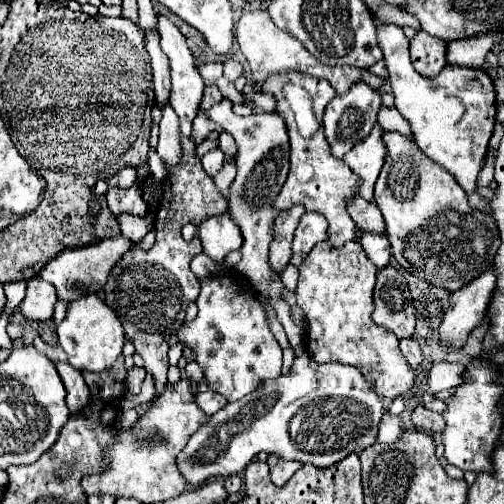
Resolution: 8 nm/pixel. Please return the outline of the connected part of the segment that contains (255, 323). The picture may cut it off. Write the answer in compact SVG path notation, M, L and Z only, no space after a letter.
M215 275L201 283L197 299L199 313L193 323L183 325L177 335L195 351L207 385L227 401L237 401L255 391L263 381L281 375L281 347L273 337L263 305L249 281L229 275Z

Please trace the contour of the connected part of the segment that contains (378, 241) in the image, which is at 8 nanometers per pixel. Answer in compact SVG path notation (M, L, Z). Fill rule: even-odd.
M363 233L359 239L361 247L365 249L367 257L375 263L375 267L383 269L389 265L391 257L391 245L387 241L387 235L375 235L375 233Z

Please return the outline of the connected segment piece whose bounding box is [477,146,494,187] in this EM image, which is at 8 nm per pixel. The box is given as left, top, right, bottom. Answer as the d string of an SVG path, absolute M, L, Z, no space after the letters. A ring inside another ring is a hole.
M489 146L487 157L483 168L481 169L478 178L478 187L487 186L494 180L494 157L492 155L492 148Z

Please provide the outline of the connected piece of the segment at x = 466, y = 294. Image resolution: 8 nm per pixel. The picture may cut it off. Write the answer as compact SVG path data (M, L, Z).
M487 271L463 289L451 293L451 305L439 325L439 343L447 353L461 349L469 333L483 323L493 289L495 275Z

